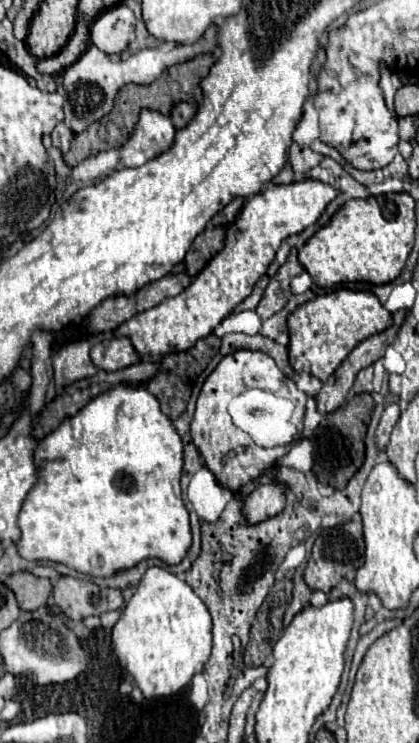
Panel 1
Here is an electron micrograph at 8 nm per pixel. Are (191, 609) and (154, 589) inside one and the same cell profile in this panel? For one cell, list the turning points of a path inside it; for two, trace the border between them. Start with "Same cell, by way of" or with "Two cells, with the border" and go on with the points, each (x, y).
Same cell, by way of (183, 591), (167, 596)

